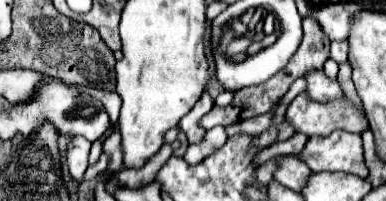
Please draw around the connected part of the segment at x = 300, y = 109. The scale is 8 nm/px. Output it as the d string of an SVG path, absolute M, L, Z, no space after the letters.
M299 94L289 104L285 118L295 132L303 132L307 136L329 136L333 130L363 134L369 128L363 110L357 108L347 96L323 104Z

